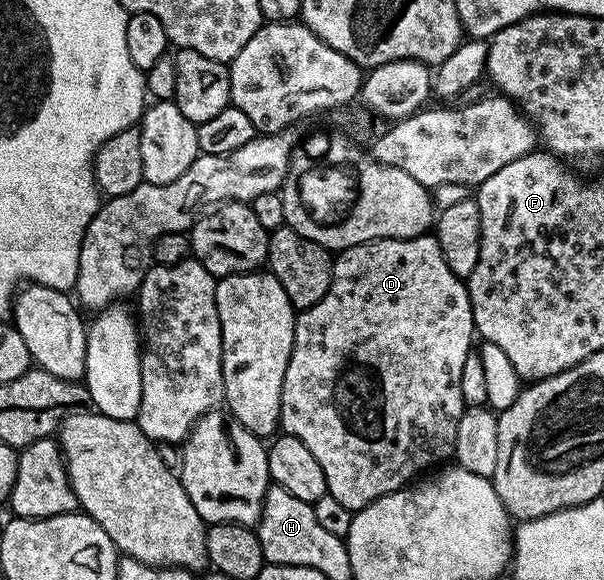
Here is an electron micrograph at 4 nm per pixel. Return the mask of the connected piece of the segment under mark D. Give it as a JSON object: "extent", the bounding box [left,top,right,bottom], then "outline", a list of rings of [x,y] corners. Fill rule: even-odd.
{"extent":[280,233,476,512],"outline":[[[424,233],[419,238],[375,238],[373,242],[361,242],[358,246],[341,251],[334,258],[328,292],[316,305],[301,311],[294,319],[292,356],[288,360],[288,372],[284,372],[284,388],[280,392],[281,433],[296,436],[296,440],[304,440],[308,452],[312,452],[320,468],[324,468],[327,494],[340,500],[340,504],[344,504],[344,508],[351,512],[363,510],[369,502],[411,485],[429,471],[426,469],[430,465],[441,467],[447,460],[454,458],[456,432],[464,409],[460,376],[464,373],[464,360],[468,360],[472,353],[473,346],[470,345],[473,342],[476,342],[476,331],[470,291],[467,283],[450,270],[434,236]]]}

